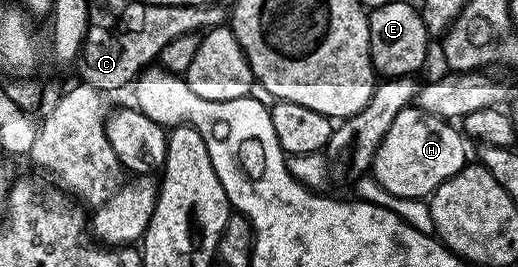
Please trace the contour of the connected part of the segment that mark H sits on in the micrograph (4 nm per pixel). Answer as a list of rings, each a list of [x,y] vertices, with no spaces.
[[[409,107],[390,123],[390,131],[386,131],[386,139],[382,139],[374,155],[370,173],[390,195],[424,199],[464,169],[469,160],[464,144],[465,138],[455,124],[443,117],[430,117],[418,107]]]

